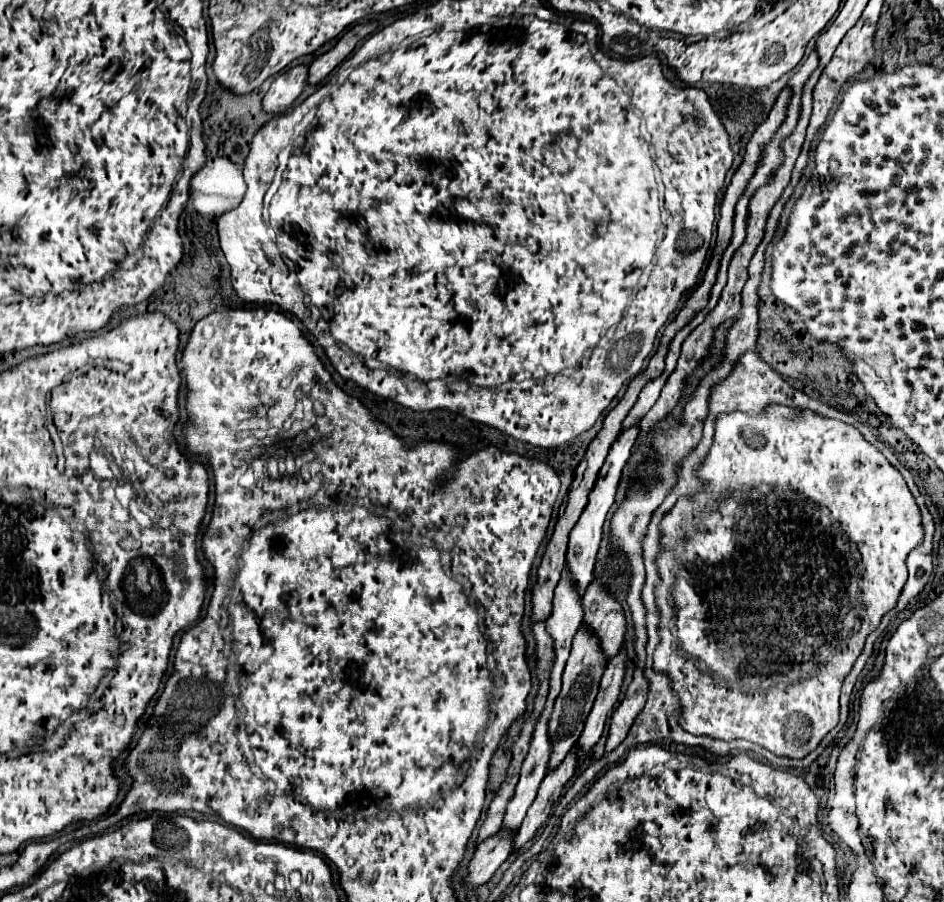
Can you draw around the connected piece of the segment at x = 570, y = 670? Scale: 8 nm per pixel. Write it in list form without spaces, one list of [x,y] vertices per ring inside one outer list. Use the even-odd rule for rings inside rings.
[[[582,624],[574,636],[572,652],[570,652],[570,658],[568,658],[568,664],[566,664],[564,676],[562,676],[562,680],[564,680],[562,692],[556,698],[554,712],[550,718],[550,738],[554,742],[554,758],[550,760],[550,768],[558,766],[564,760],[564,756],[568,754],[568,750],[580,738],[582,726],[592,710],[592,704],[594,704],[594,698],[598,694],[598,686],[600,686],[600,680],[602,680],[606,666],[608,666],[608,656],[602,650],[600,638],[586,624]]]

